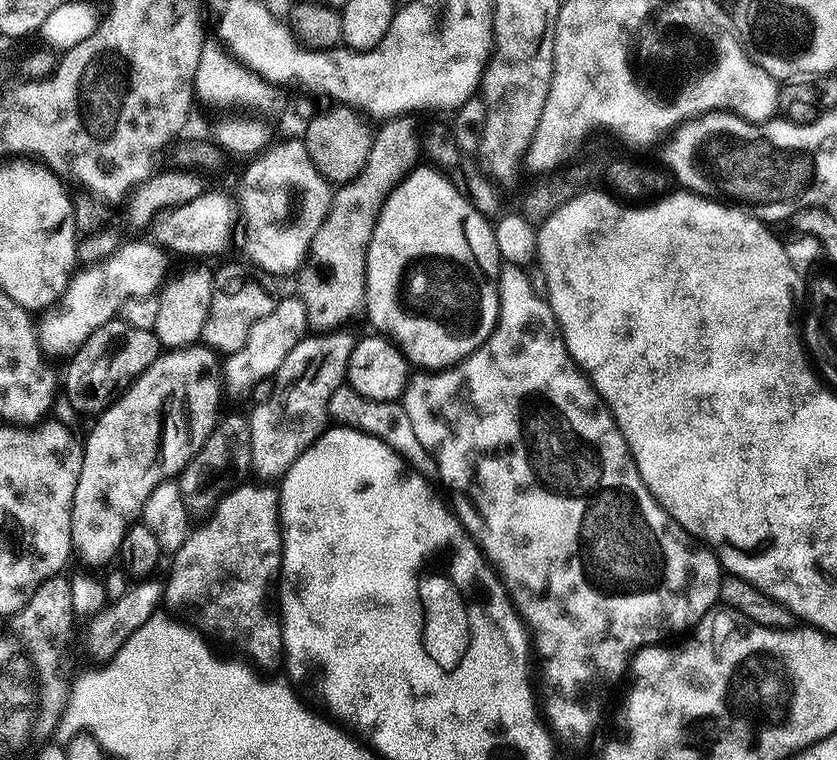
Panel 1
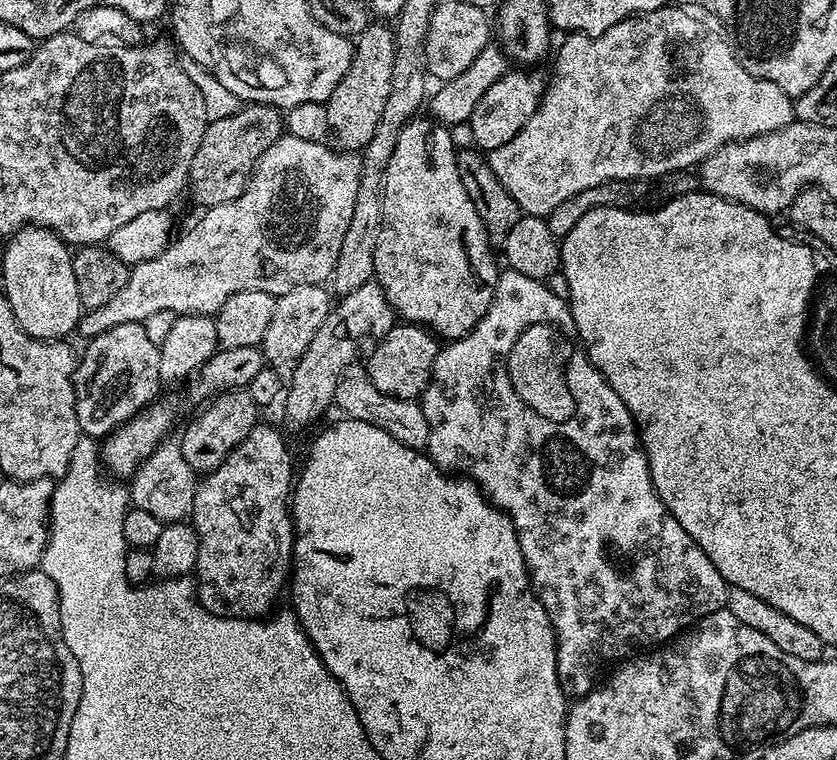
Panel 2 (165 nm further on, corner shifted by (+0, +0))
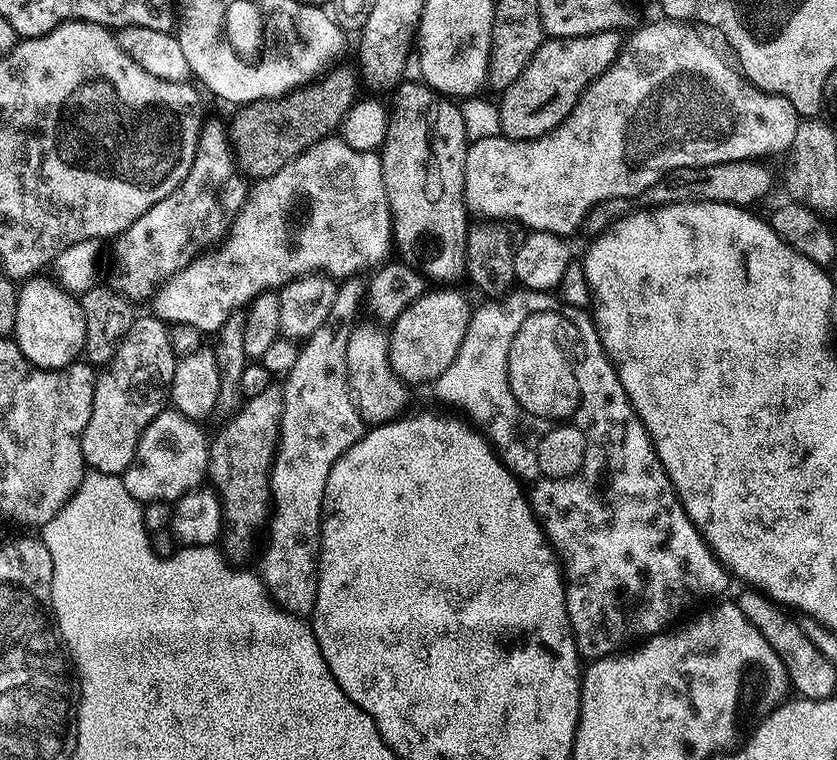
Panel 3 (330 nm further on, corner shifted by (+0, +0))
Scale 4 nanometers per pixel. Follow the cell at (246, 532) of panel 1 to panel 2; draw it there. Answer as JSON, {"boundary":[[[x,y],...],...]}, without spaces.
{"boundary":[[[256,423],[248,437],[224,459],[224,464],[197,483],[194,494],[190,524],[196,527],[194,539],[198,543],[194,569],[196,599],[203,608],[219,616],[267,617],[273,611],[276,595],[283,588],[285,591],[290,576],[294,539],[290,515],[290,497],[294,491],[292,456],[279,430],[264,423]]]}

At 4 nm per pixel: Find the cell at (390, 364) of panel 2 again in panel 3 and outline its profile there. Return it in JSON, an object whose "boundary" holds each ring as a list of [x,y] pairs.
{"boundary":[[[440,286],[437,292],[425,291],[390,325],[388,357],[390,366],[399,380],[409,386],[431,385],[444,373],[446,366],[454,362],[462,338],[466,338],[468,323],[473,309],[460,292],[451,292],[451,287]]]}

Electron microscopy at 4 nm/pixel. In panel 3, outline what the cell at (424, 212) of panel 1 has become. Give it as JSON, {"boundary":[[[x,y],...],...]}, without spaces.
{"boundary":[[[404,82],[395,89],[391,97],[390,115],[388,118],[388,132],[382,145],[380,161],[384,167],[384,185],[388,195],[388,205],[392,211],[392,238],[395,251],[400,251],[404,256],[428,256],[424,260],[422,272],[429,281],[452,282],[459,276],[465,275],[468,263],[468,230],[470,227],[469,209],[463,199],[457,198],[451,204],[447,200],[448,184],[440,180],[435,184],[432,181],[432,163],[435,162],[436,144],[428,136],[452,136],[463,133],[462,114],[459,107],[451,99],[445,98],[441,93],[429,88],[423,82],[408,84]]]}

